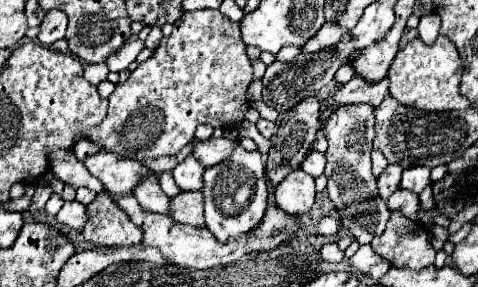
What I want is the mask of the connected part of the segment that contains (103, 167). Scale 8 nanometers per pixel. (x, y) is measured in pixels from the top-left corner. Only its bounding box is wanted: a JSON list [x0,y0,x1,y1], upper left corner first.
[85,152,153,196]

